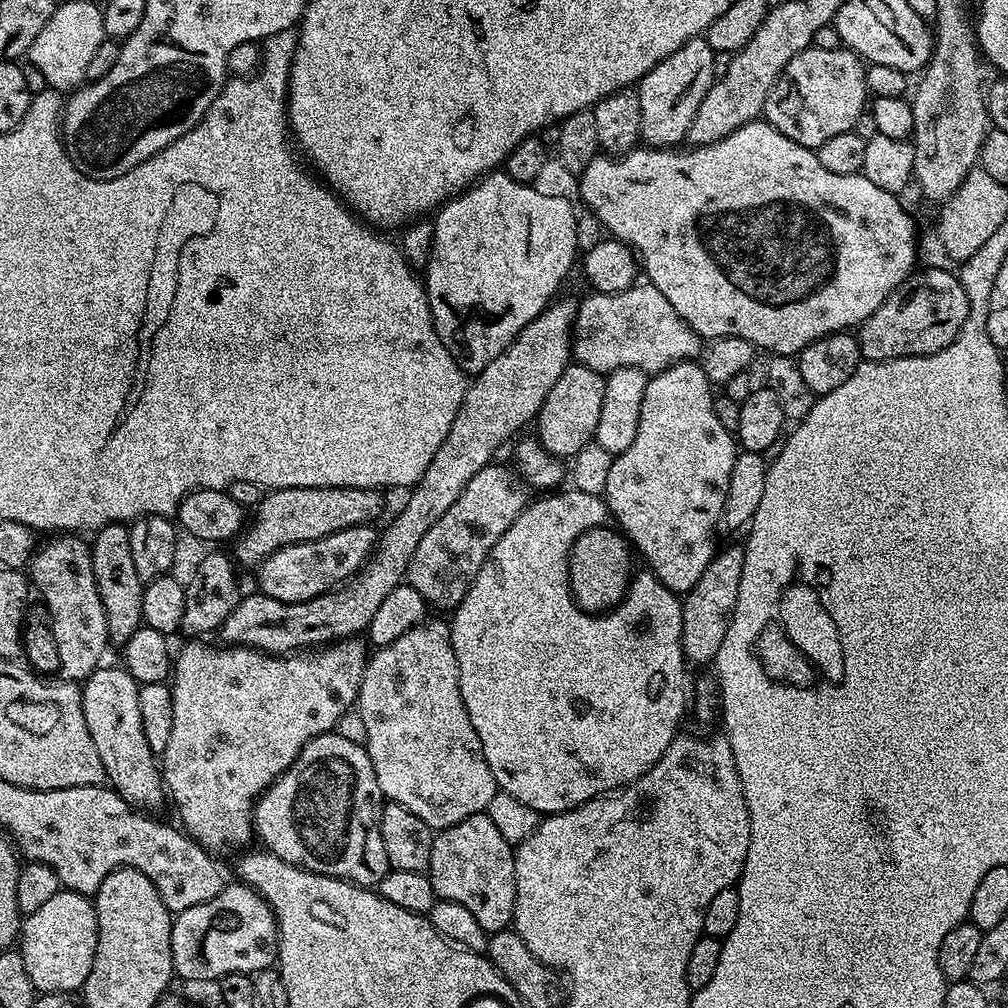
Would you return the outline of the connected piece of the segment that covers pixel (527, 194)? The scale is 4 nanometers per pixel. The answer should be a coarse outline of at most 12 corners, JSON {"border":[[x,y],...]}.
{"border":[[503,170],[440,205],[422,272],[466,374],[552,303],[564,196]]}

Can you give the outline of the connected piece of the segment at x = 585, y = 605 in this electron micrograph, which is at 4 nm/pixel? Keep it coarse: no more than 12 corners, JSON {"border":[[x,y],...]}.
{"border":[[603,525],[580,535],[569,583],[581,611],[607,613],[631,583],[630,546]]}

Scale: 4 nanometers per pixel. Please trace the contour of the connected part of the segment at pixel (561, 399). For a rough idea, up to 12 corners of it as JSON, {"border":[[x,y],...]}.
{"border":[[569,362],[535,439],[575,458],[596,439],[605,373]]}

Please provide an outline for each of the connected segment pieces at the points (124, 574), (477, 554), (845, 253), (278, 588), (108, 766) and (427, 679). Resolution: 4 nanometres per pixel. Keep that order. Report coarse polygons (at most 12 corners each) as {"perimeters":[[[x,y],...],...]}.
{"perimeters":[[[129,525],[95,529],[94,582],[108,638],[123,646],[143,625],[145,581]],[[509,465],[478,470],[422,534],[406,582],[456,609],[528,507]],[[757,118],[581,198],[709,341],[795,357],[917,267],[897,193]],[[371,523],[274,550],[259,595],[301,604],[339,588],[376,549]],[[123,666],[83,681],[107,783],[132,808],[166,804],[157,753]],[[445,621],[369,655],[385,801],[433,830],[498,790]]]}

